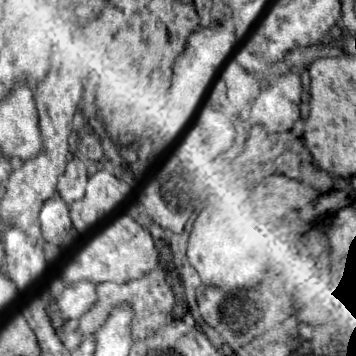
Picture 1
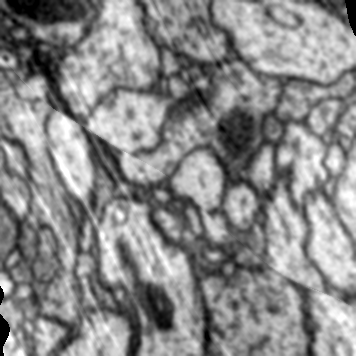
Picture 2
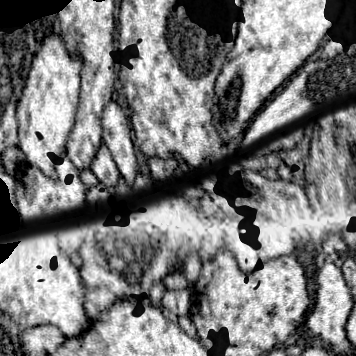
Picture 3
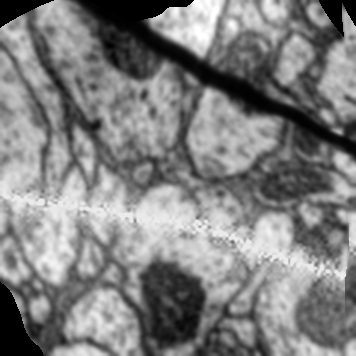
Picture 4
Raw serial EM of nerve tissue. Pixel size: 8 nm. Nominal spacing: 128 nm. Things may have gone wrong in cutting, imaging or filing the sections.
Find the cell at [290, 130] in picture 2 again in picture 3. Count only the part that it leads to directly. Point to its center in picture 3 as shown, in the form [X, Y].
[40, 201]

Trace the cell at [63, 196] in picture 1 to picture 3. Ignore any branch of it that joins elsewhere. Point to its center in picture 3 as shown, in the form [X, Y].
[116, 129]

